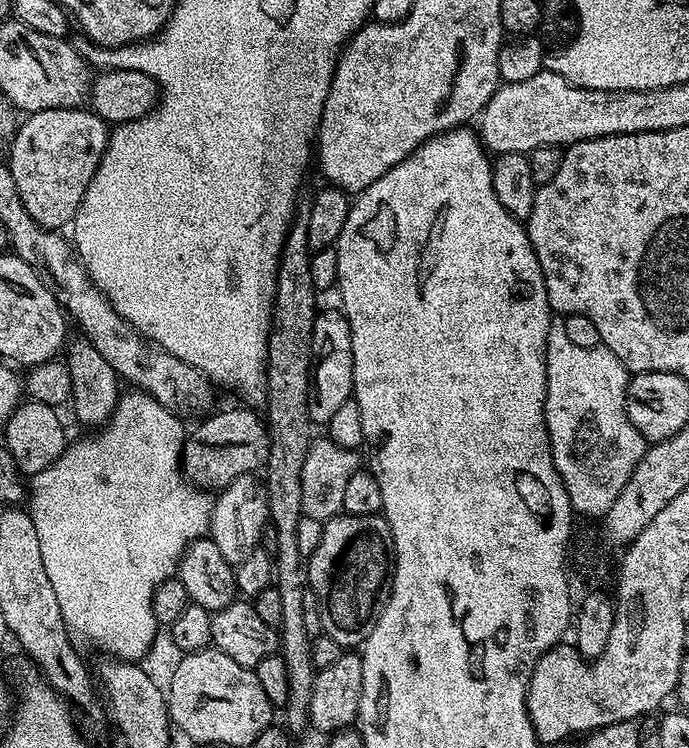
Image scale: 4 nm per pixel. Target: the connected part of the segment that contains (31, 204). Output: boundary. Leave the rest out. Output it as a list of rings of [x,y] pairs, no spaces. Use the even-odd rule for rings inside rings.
[[[84,106],[55,108],[31,113],[19,125],[10,141],[12,153],[6,163],[12,170],[14,186],[26,214],[39,228],[64,230],[76,219],[76,211],[100,168],[100,159],[108,145],[109,125]]]

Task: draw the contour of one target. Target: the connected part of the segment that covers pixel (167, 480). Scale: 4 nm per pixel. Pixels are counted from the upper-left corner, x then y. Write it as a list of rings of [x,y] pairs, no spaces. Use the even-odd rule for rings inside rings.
[[[128,390],[121,395],[121,398],[116,403],[116,409],[112,411],[112,419],[107,424],[103,425],[95,434],[84,434],[81,440],[76,440],[65,447],[64,453],[58,457],[50,466],[46,466],[46,470],[42,470],[39,474],[31,477],[30,480],[30,495],[27,497],[26,504],[32,514],[32,521],[34,522],[34,530],[38,530],[38,542],[42,546],[42,566],[46,566],[46,574],[50,577],[50,586],[54,586],[54,594],[58,598],[58,606],[62,606],[62,618],[64,625],[68,627],[69,633],[73,637],[79,638],[81,636],[84,640],[89,640],[96,648],[101,648],[101,653],[107,654],[109,657],[124,660],[127,662],[140,662],[143,661],[143,656],[147,654],[152,648],[152,643],[156,640],[156,631],[158,625],[154,618],[154,610],[152,609],[152,595],[158,584],[173,579],[177,575],[180,560],[184,557],[184,551],[188,549],[188,545],[193,544],[195,540],[203,540],[209,535],[210,532],[210,513],[214,503],[213,497],[209,495],[203,488],[196,487],[191,483],[187,476],[182,471],[182,453],[184,451],[184,441],[186,439],[186,427],[184,428],[185,421],[181,417],[176,416],[173,412],[168,412],[153,396],[149,396],[146,392],[139,390]]]

